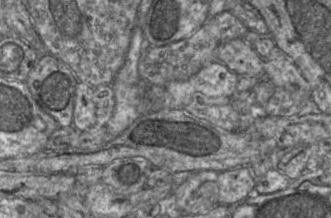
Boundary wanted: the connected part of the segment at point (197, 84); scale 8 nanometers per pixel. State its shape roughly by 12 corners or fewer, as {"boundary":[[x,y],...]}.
{"boundary":[[215,61],[164,88],[168,108],[231,102],[240,76]]}

